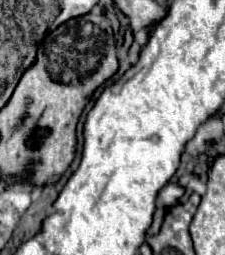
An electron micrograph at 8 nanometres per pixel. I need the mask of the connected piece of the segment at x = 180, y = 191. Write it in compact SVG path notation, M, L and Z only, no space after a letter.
M169 182L169 184L161 190L161 194L159 194L159 202L165 204L165 206L173 206L173 204L177 204L177 200L179 200L183 194L185 194L185 188L183 188L181 184Z

